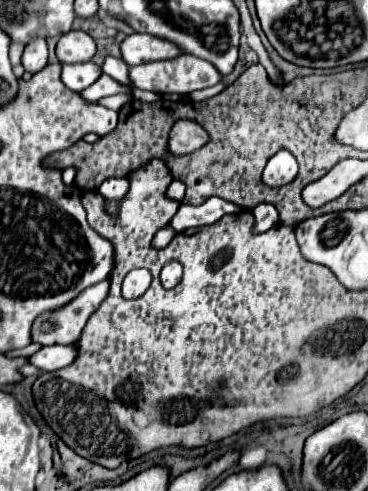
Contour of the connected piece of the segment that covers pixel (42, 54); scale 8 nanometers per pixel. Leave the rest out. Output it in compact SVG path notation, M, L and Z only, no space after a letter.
M43 38L31 40L25 50L23 50L23 58L21 64L25 66L27 72L35 74L39 70L43 70L47 66L47 42Z

